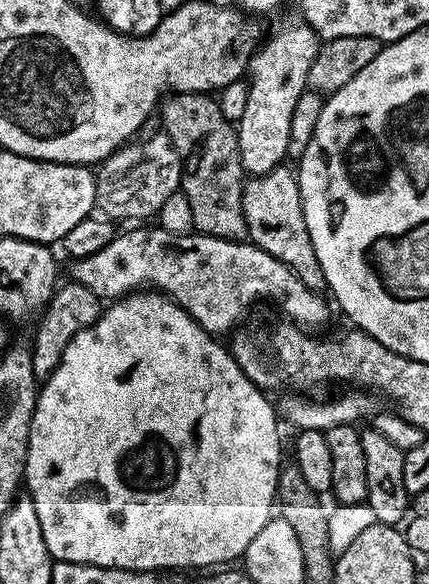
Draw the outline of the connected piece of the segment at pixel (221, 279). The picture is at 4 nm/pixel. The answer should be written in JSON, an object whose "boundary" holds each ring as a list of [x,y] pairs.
{"boundary":[[[146,226],[131,227],[131,232],[119,231],[104,250],[88,254],[88,258],[71,259],[69,279],[88,286],[104,302],[113,302],[139,289],[157,290],[175,300],[211,334],[237,329],[257,300],[274,300],[282,311],[279,313],[303,330],[318,330],[314,328],[329,322],[330,308],[321,300],[323,297],[304,286],[284,262],[254,244],[201,234],[173,236],[157,226],[142,227]]]}

